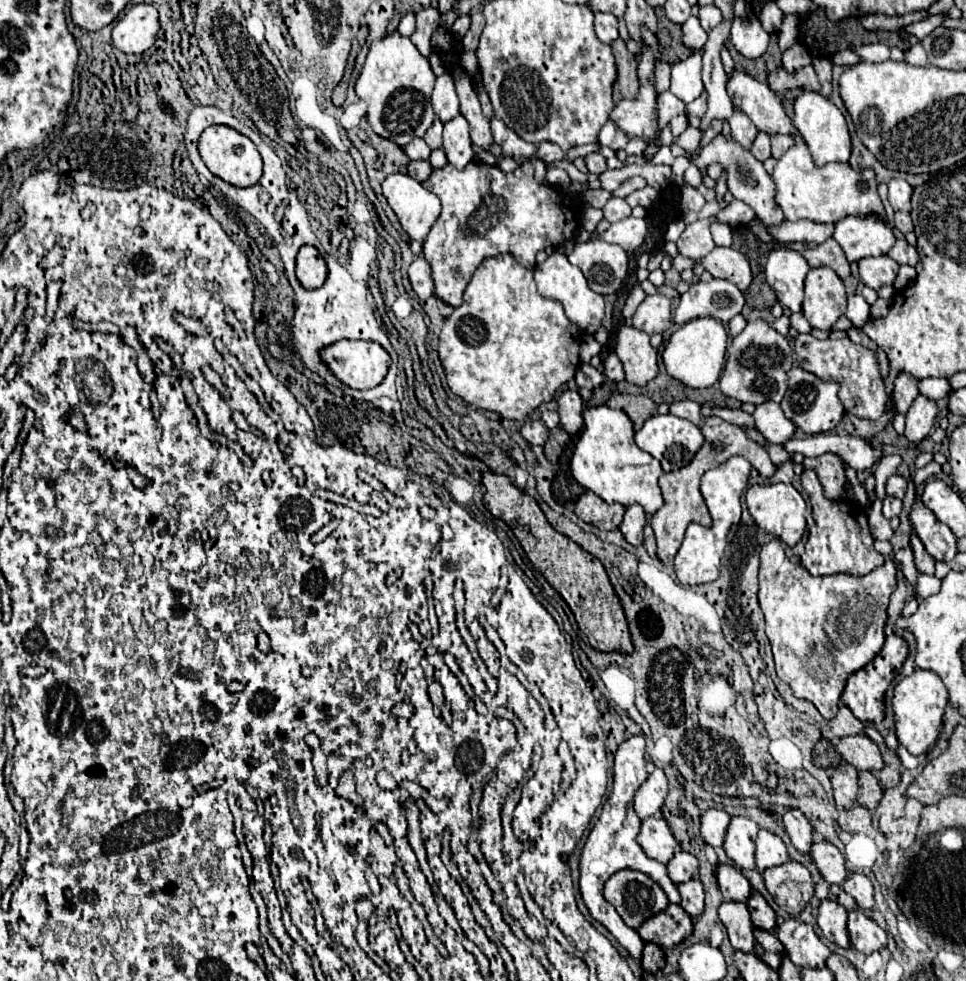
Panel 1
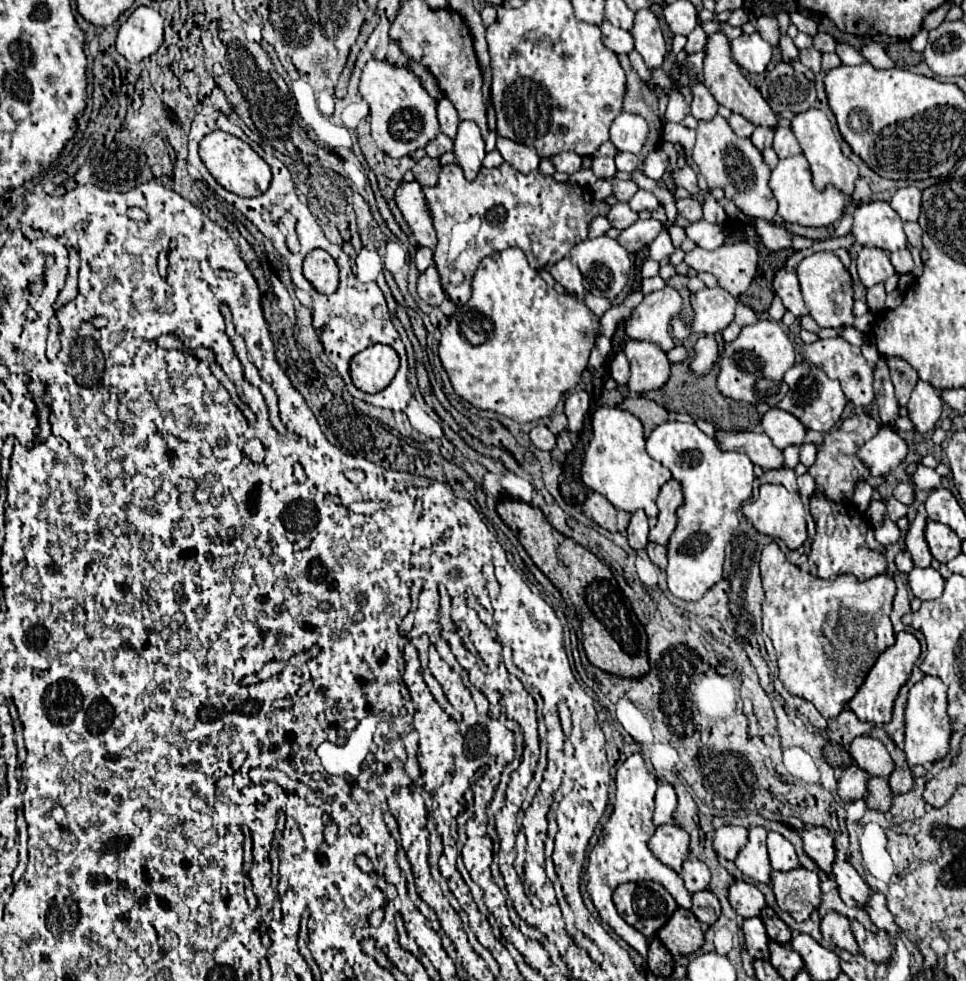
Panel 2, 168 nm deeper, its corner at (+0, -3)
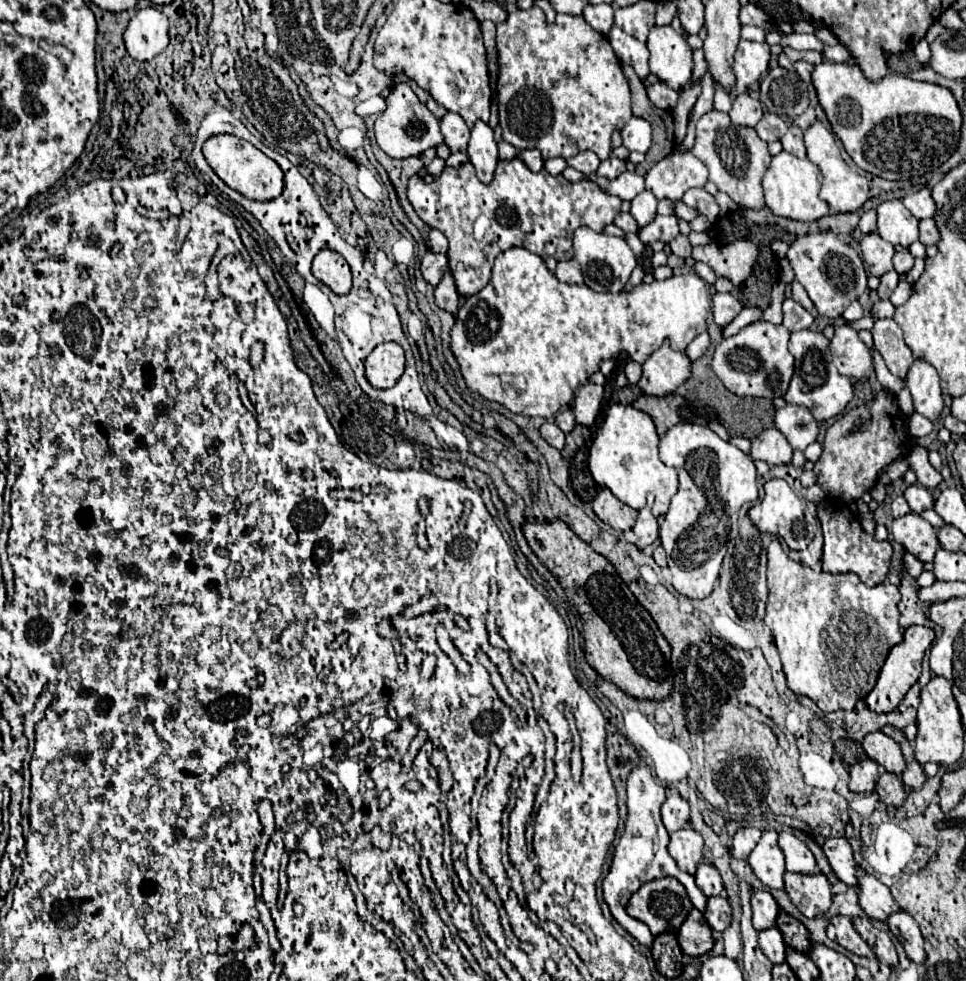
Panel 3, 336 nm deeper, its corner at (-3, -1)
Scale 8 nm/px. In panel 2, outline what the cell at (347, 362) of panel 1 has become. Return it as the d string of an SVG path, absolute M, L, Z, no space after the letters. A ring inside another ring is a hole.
M370 345L350 361L350 377L364 393L378 393L390 385L398 371L400 359L388 345Z

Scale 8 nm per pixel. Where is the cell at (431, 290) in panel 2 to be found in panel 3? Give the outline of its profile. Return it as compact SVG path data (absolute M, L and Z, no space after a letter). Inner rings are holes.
M447 271L441 279L441 283L435 287L435 303L449 311L449 313L457 313L459 309L459 293L457 293L457 287L455 287L455 279L453 275Z

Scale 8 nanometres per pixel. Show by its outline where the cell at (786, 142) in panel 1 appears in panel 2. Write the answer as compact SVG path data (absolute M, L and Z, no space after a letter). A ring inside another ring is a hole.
M780 125L774 135L774 151L780 159L790 157L790 155L800 155L802 149L798 145L798 139L794 137L792 129L788 125Z

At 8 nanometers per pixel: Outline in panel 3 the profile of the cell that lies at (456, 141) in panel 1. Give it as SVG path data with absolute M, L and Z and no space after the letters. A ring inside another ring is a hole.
M477 121L475 127L471 129L471 141L467 153L473 167L477 169L479 181L491 183L499 155L497 155L497 143L493 139L493 129L487 123Z

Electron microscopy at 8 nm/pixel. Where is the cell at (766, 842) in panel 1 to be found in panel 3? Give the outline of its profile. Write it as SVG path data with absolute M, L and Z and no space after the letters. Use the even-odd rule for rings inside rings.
M779 833L779 847L785 853L785 861L787 861L787 871L795 871L795 873L819 873L819 867L815 863L813 853L809 851L809 847L797 839L793 833Z

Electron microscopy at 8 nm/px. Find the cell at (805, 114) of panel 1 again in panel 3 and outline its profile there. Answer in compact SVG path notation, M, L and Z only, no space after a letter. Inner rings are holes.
M815 123L805 131L805 145L807 145L807 157L811 163L815 163L823 175L823 187L819 197L829 203L831 211L835 213L853 213L855 209L861 209L863 203L871 197L869 195L869 181L861 177L859 173L853 173L849 165L841 159L841 151L835 143L835 135L825 129L825 125Z

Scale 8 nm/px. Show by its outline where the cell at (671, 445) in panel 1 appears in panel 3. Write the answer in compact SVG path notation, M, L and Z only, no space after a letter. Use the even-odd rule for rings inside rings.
M679 423L673 429L669 429L659 443L659 455L665 465L671 465L679 471L679 489L671 499L671 509L667 511L659 531L659 537L663 535L661 545L667 551L667 561L673 575L671 583L677 589L677 593L689 599L705 599L711 595L713 585L719 577L721 561L727 553L727 543L737 535L737 513L741 505L757 499L757 471L753 459L747 453L723 441L709 427L697 423Z

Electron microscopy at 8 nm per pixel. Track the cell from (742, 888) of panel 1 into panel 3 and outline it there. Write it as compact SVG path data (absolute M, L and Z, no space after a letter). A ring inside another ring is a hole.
M755 891L751 905L753 905L753 925L755 925L755 929L757 931L771 929L775 925L777 915L779 915L779 905L771 897L771 893L769 891Z

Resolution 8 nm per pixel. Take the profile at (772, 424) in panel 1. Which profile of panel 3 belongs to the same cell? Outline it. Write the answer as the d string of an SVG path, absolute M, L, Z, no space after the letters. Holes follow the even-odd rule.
M785 405L775 415L775 427L787 437L793 449L805 449L819 435L819 423L805 405Z

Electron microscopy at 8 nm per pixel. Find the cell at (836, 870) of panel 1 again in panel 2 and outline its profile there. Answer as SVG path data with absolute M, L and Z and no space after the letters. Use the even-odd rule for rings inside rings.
M834 861L832 875L838 883L838 893L848 907L864 907L866 905L870 887L848 861Z

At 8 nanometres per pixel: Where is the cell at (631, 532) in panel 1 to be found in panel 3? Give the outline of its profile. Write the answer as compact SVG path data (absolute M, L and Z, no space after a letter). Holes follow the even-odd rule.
M645 507L645 509L639 511L639 517L637 517L637 523L635 523L633 531L639 537L639 543L637 543L639 549L651 545L659 537L659 525L657 525L657 519L653 517L651 509Z

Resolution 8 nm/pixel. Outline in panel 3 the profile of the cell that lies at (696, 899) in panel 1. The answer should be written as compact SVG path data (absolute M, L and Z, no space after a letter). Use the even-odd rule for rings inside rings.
M709 897L705 919L715 931L723 933L731 925L731 905L727 897Z

